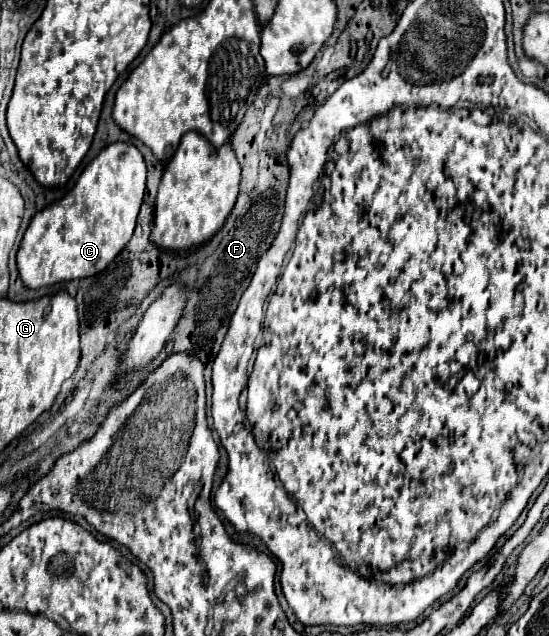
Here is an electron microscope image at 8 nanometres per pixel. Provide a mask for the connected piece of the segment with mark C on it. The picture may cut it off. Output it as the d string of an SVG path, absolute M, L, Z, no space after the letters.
M128 143L106 145L66 197L32 217L16 255L22 283L38 289L100 273L130 241L144 187L146 165L142 153Z

